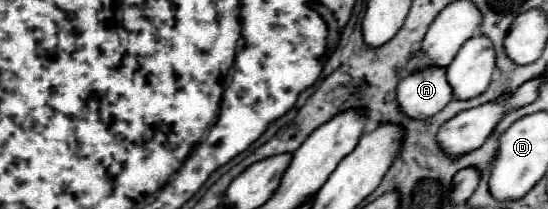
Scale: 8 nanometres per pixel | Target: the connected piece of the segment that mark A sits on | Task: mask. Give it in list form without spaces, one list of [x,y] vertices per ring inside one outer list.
[[[429,66],[415,70],[397,86],[397,100],[411,118],[427,118],[437,114],[453,100],[453,88],[447,82],[445,66]]]

